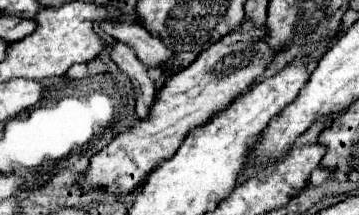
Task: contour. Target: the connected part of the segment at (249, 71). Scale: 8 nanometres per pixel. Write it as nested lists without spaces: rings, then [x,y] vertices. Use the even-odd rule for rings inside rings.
[[[245,20],[239,28],[231,30],[231,34],[223,36],[223,40],[201,52],[191,66],[165,82],[165,88],[161,88],[151,106],[151,114],[145,120],[139,120],[131,130],[119,134],[109,146],[91,158],[85,178],[79,178],[79,186],[85,190],[97,186],[109,190],[133,190],[139,186],[151,170],[175,154],[193,128],[225,110],[265,72],[277,54],[275,48],[267,46],[267,36],[267,26],[255,26],[253,20]]]

